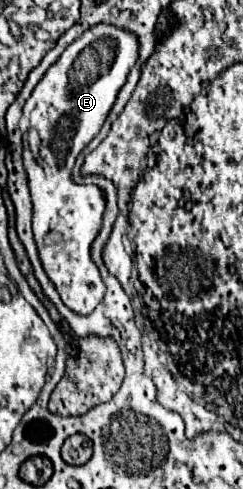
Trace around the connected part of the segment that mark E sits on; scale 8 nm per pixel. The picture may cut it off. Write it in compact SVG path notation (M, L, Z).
M97 24L95 28L89 28L79 40L67 46L61 58L43 74L43 78L39 80L33 94L23 106L23 114L29 118L31 126L39 132L39 138L41 138L41 146L39 146L41 158L37 160L33 156L25 156L23 160L27 180L29 180L29 192L33 200L33 236L35 236L39 260L43 264L45 274L55 284L63 304L77 314L91 314L91 310L95 310L95 306L103 300L103 294L105 294L105 284L89 254L91 242L101 228L105 198L101 190L93 184L89 186L73 184L71 170L73 170L75 158L81 154L81 150L91 142L91 138L95 138L95 134L103 126L117 98L117 92L125 84L127 74L137 60L137 48L139 48L137 38L131 32L119 30L109 24Z

